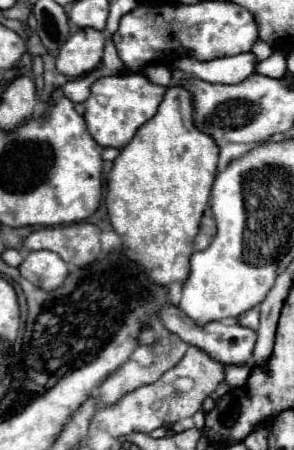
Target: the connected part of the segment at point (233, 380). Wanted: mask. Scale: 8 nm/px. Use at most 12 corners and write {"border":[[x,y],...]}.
{"border":[[230,364],[224,382],[230,388],[244,388],[250,364]]}

